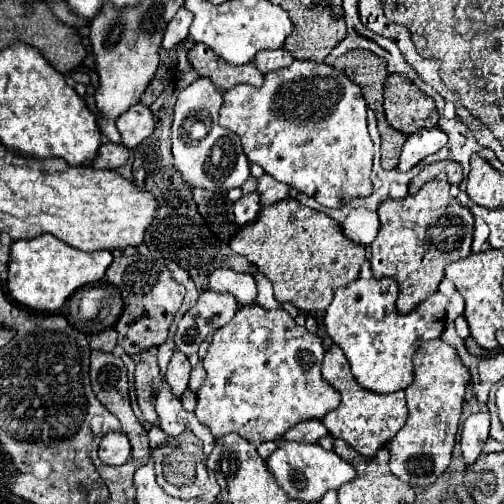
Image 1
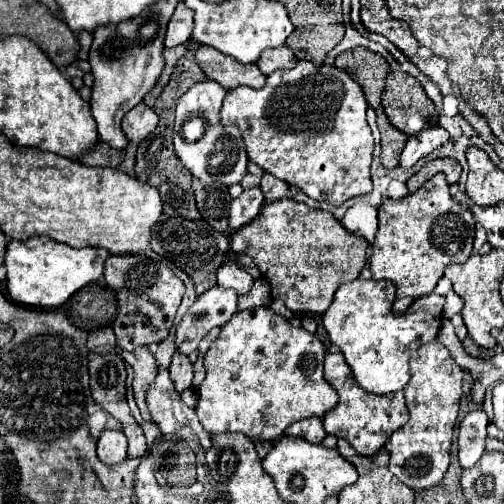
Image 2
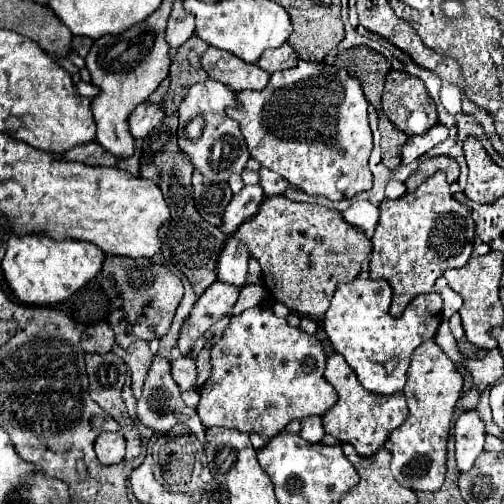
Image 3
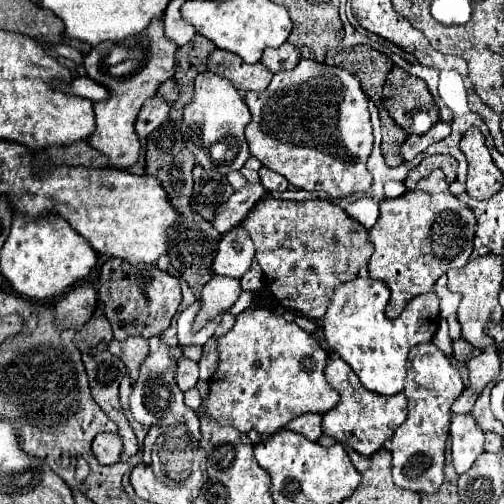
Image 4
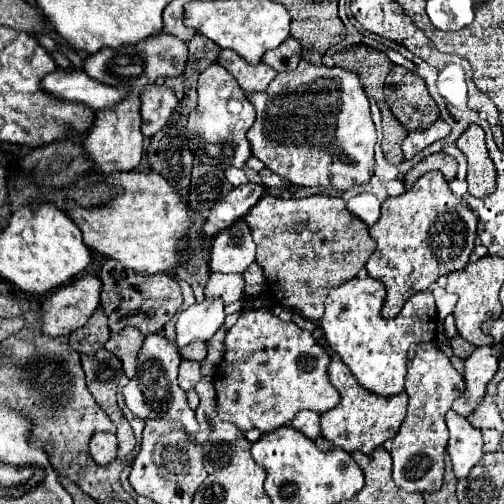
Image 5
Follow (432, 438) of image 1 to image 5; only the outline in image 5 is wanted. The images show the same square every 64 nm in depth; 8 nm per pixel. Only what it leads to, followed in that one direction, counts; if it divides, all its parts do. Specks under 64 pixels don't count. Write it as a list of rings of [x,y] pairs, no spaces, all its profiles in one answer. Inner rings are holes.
[[[416,344],[410,348],[406,386],[408,414],[392,440],[392,478],[406,492],[436,492],[444,476],[444,452],[448,444],[446,412],[452,402],[464,392],[464,378],[450,364],[448,356],[434,344]]]

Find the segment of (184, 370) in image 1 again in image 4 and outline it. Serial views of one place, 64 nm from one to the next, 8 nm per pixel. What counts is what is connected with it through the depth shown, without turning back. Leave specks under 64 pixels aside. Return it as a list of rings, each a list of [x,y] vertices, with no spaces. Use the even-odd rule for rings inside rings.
[[[178,358],[178,370],[176,370],[176,384],[186,392],[194,388],[198,382],[198,364],[188,358]]]

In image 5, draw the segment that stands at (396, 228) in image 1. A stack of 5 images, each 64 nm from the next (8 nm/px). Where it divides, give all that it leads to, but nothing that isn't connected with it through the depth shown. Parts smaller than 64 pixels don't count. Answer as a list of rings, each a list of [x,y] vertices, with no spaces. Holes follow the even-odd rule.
[[[428,172],[404,194],[386,198],[380,220],[370,228],[376,250],[366,264],[368,274],[386,286],[382,314],[396,318],[412,294],[428,290],[444,274],[462,270],[474,250],[476,224],[474,212],[450,192],[442,172]]]

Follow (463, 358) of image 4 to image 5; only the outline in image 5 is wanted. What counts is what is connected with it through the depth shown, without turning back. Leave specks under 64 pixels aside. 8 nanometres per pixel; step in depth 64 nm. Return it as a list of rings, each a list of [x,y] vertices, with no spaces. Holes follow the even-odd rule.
[[[454,336],[454,338],[450,340],[450,346],[452,346],[454,354],[456,354],[458,358],[462,358],[462,360],[466,360],[466,358],[470,356],[470,352],[474,352],[474,346],[472,346],[470,342],[466,342],[462,336]]]

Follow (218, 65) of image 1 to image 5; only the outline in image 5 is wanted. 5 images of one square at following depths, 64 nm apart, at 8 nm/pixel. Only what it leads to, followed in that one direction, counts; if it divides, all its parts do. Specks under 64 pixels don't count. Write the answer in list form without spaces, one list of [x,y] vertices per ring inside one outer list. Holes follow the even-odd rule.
[[[220,50],[216,62],[236,78],[238,86],[244,92],[262,92],[268,88],[268,84],[276,76],[276,72],[272,68],[268,68],[268,64],[260,62],[260,64],[252,66],[232,50]]]

